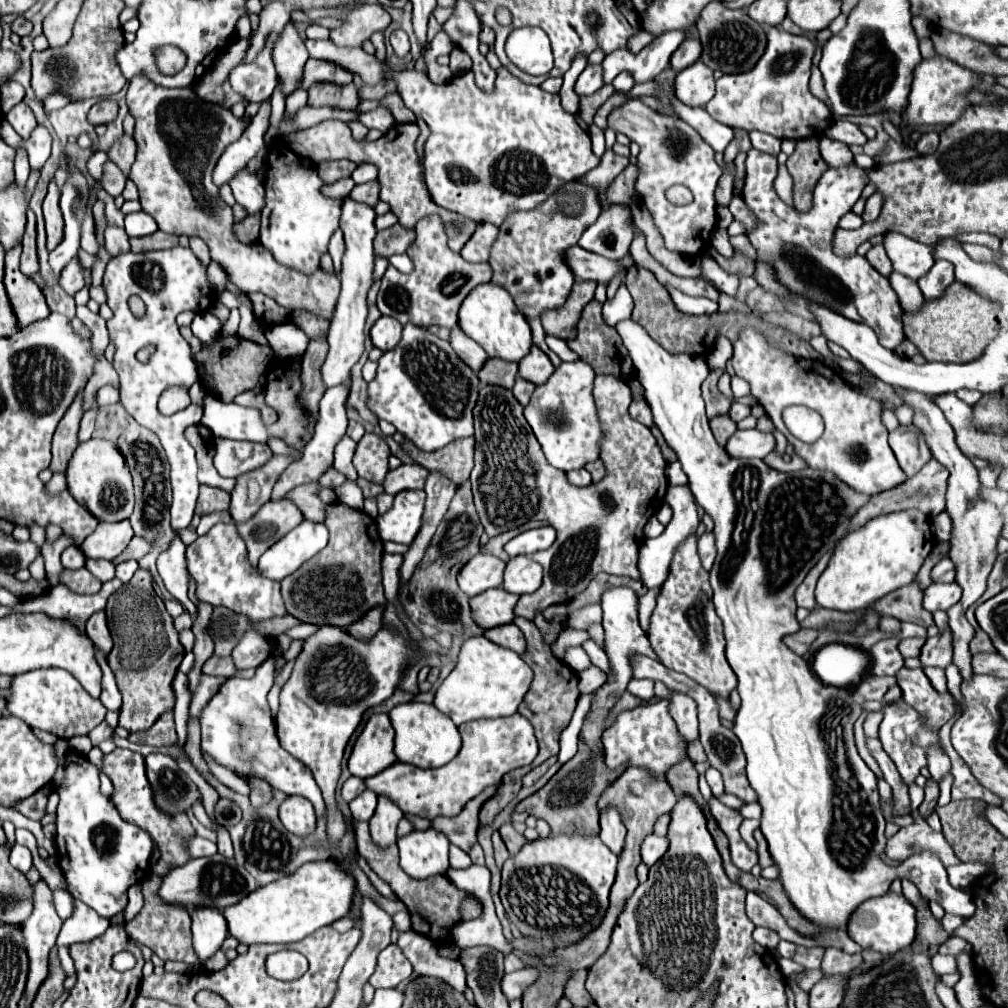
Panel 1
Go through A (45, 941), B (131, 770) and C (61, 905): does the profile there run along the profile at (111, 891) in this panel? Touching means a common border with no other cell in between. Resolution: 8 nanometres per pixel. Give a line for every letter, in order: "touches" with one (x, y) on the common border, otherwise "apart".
A: apart
B: touches (133, 822)
C: touches (70, 893)

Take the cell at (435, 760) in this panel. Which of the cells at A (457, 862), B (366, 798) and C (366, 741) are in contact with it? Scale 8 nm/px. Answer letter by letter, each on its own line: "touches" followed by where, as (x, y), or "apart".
A: apart
B: apart
C: touches (394, 737)

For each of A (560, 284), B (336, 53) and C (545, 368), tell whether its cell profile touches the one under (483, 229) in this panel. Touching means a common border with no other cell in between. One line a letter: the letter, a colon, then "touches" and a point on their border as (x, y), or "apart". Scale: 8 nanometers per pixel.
A: touches (493, 244)
B: touches (489, 222)
C: apart

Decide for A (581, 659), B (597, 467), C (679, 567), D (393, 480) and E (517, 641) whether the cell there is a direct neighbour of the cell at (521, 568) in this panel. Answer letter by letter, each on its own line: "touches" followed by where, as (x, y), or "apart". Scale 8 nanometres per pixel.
A: apart
B: apart
C: apart
D: apart
E: apart

